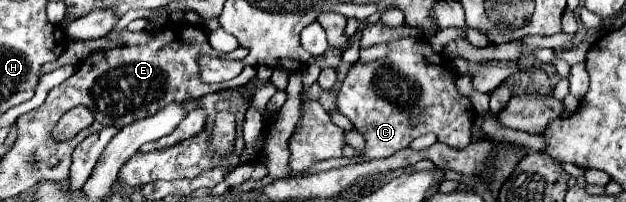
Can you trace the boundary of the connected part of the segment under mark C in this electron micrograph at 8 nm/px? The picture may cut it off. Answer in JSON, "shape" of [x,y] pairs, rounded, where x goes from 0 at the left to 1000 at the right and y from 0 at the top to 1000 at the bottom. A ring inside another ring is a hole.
{"shape":[[[637,193],[637,203],[625,203],[621,213],[625,252],[615,282],[615,302],[599,302],[599,312],[567,312],[548,421],[545,450],[538,460],[538,540],[564,609],[564,629],[583,678],[583,738],[570,748],[561,777],[561,807],[580,807],[580,797],[593,797],[593,787],[612,787],[612,777],[625,777],[628,757],[647,738],[657,718],[660,688],[666,688],[669,668],[679,658],[695,658],[698,688],[704,708],[714,708],[720,728],[743,728],[752,708],[752,619],[756,619],[756,520],[746,480],[740,480],[730,441],[727,441],[727,381],[730,351],[724,361],[724,332],[717,322],[717,302],[708,272],[692,262],[688,223],[682,213],[682,193]],[[673,550],[679,550],[673,609],[657,639],[650,629],[653,579],[669,569]]]}

